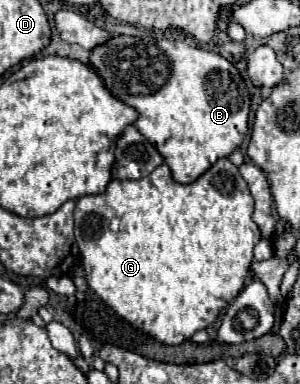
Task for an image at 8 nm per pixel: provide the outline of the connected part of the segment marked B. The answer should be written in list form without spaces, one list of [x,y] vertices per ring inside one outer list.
[[[115,36],[111,38],[111,42],[105,42],[103,46],[95,46],[95,50],[91,50],[89,54],[89,64],[93,66],[93,70],[99,74],[99,78],[103,78],[103,84],[107,86],[107,90],[119,98],[121,102],[125,102],[127,106],[135,108],[139,112],[139,118],[133,122],[133,126],[159,150],[159,154],[163,156],[165,164],[173,170],[173,180],[179,182],[179,184],[189,184],[189,182],[195,182],[205,170],[209,170],[219,158],[225,158],[229,156],[233,150],[239,148],[239,144],[243,142],[245,134],[247,134],[247,116],[249,116],[249,92],[247,92],[247,86],[243,82],[243,78],[239,76],[239,72],[235,70],[235,66],[225,60],[221,54],[217,52],[207,52],[207,50],[201,50],[197,46],[187,46],[185,42],[181,40],[155,40],[155,42],[149,42],[149,38],[139,38],[139,36]]]

